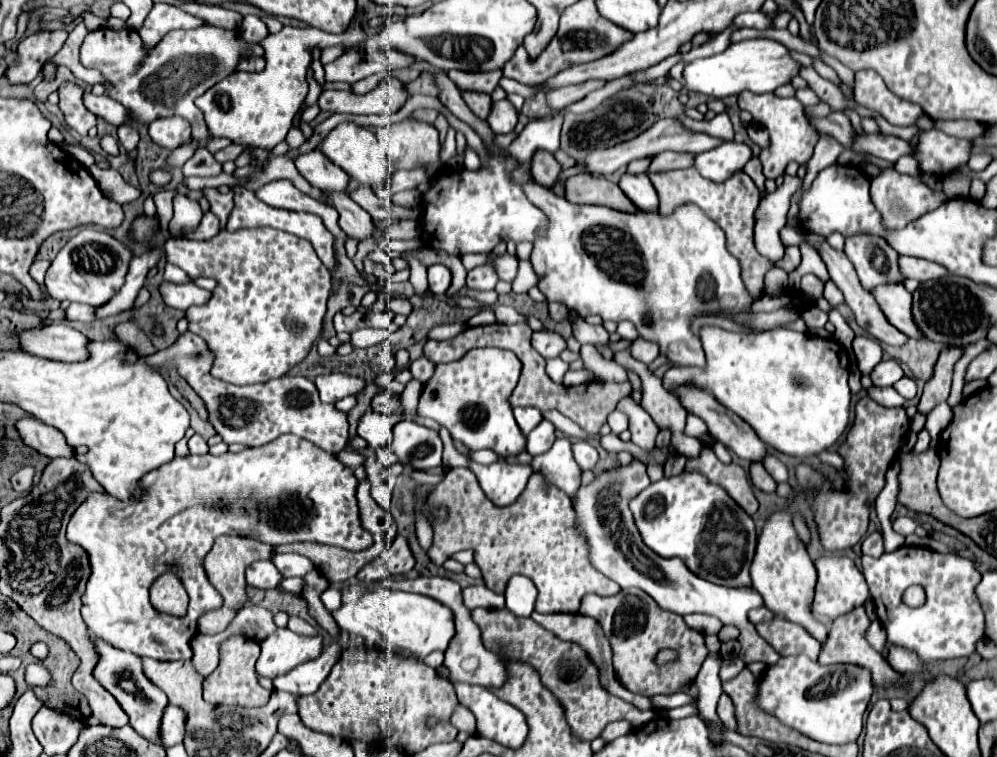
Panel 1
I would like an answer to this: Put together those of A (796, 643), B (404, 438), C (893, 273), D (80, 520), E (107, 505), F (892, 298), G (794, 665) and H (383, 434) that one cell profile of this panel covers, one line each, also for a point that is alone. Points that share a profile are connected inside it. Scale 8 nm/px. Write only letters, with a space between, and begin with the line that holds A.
A
B
C
D E
F
G
H

